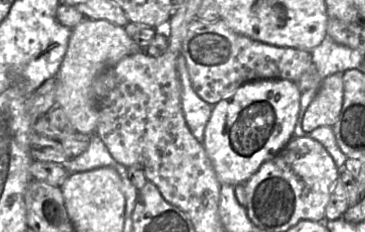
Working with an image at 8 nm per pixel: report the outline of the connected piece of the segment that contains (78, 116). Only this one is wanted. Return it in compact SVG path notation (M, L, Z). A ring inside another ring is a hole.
M85 17L72 29L67 52L60 66L57 78L56 105L61 107L76 132L94 135L99 118L94 98L94 82L99 74L115 65L126 56L142 49L125 31L125 27L106 20Z

